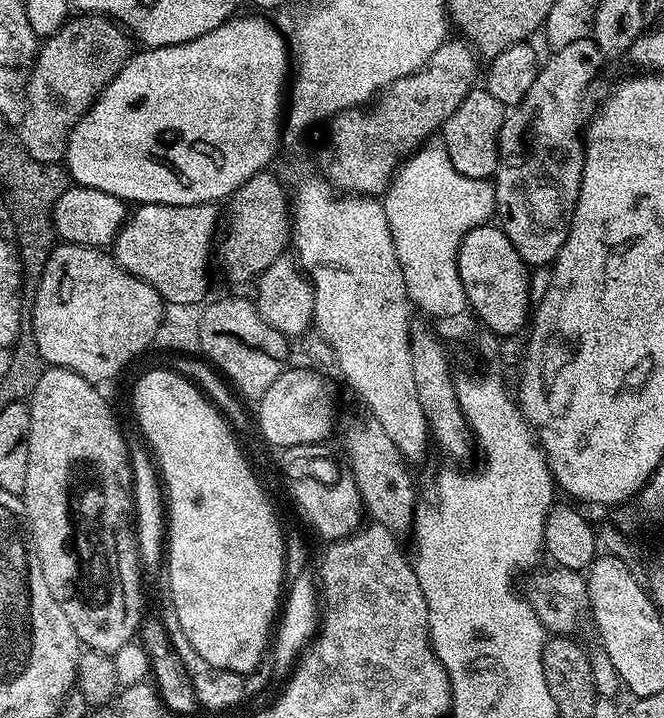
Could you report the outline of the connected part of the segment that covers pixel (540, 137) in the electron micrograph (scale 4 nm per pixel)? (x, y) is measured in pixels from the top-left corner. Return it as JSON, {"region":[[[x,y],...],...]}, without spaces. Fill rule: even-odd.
{"region":[[[585,38],[578,42],[570,42],[566,46],[555,49],[551,53],[553,56],[546,59],[540,65],[540,71],[534,78],[534,86],[530,86],[526,98],[522,98],[520,104],[515,105],[505,115],[504,125],[500,131],[500,164],[496,167],[496,175],[494,183],[496,186],[496,209],[495,215],[498,217],[499,227],[503,228],[506,238],[510,238],[510,242],[514,242],[514,246],[518,250],[518,254],[529,266],[548,266],[555,261],[556,255],[562,250],[562,246],[568,237],[568,227],[572,224],[572,218],[576,215],[576,203],[578,202],[578,190],[582,186],[582,170],[584,169],[584,138],[586,129],[592,123],[598,100],[592,97],[592,91],[596,88],[596,83],[600,80],[600,71],[606,64],[606,57],[600,52],[600,48],[596,45],[596,41],[592,38]]]}

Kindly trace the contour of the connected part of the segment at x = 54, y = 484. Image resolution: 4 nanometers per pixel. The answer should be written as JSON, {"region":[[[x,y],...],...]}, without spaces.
{"region":[[[45,367],[42,378],[38,378],[38,386],[30,397],[30,430],[28,431],[28,453],[30,466],[26,466],[26,486],[22,493],[24,509],[28,515],[27,525],[32,533],[32,541],[36,544],[38,562],[42,562],[42,574],[46,577],[46,586],[50,586],[50,594],[62,606],[62,614],[70,618],[70,626],[74,626],[74,634],[80,639],[85,649],[94,652],[115,654],[122,646],[133,643],[142,623],[140,616],[140,578],[142,567],[140,551],[137,548],[136,530],[133,513],[133,478],[129,460],[128,441],[125,433],[120,433],[120,424],[112,413],[112,408],[100,397],[101,389],[77,372],[68,368]]]}

